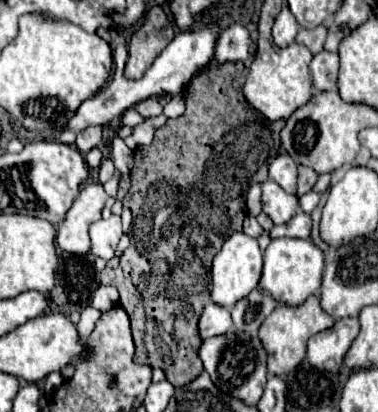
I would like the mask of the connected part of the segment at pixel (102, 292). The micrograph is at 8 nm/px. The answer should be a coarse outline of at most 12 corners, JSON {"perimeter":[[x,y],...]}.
{"perimeter":[[103,285],[95,291],[91,305],[109,311],[119,301],[117,289]]}

